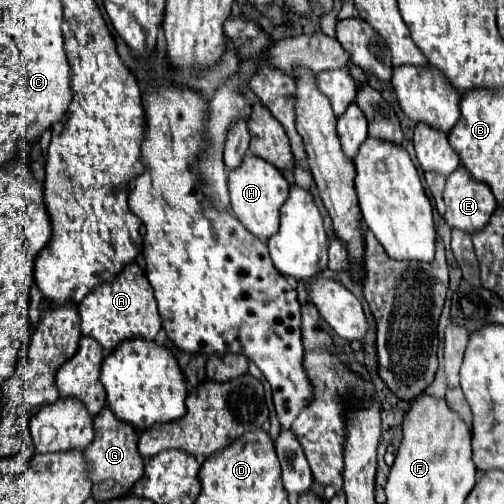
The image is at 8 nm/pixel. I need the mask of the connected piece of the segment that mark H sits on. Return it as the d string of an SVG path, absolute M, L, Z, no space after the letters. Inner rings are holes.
M247 154L243 162L229 174L229 196L233 214L239 222L257 238L269 238L279 230L279 208L289 196L289 184L283 178L281 170L269 164L267 160Z

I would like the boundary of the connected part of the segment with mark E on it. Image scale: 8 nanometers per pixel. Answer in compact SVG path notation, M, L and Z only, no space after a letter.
M459 166L451 176L447 176L443 200L447 206L447 224L467 234L481 230L497 208L495 198L491 198L491 190L487 190L487 186L479 186L479 182L467 174L465 166Z

